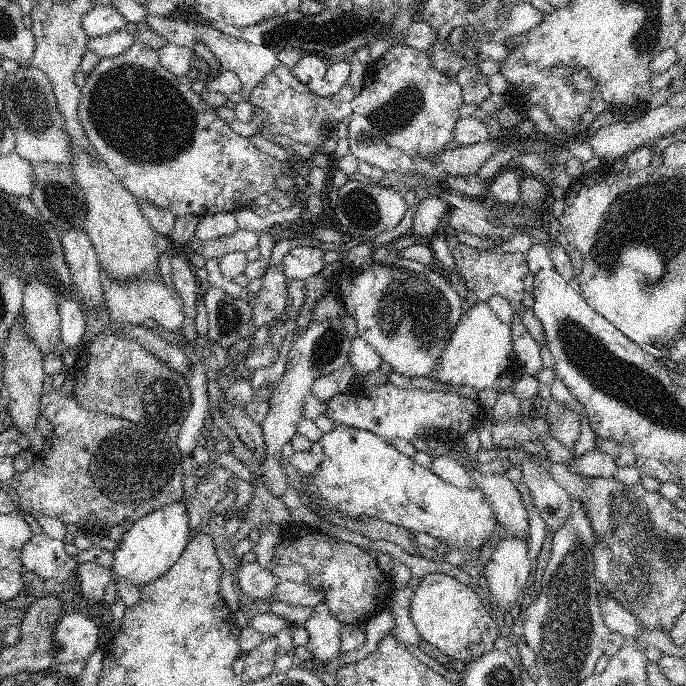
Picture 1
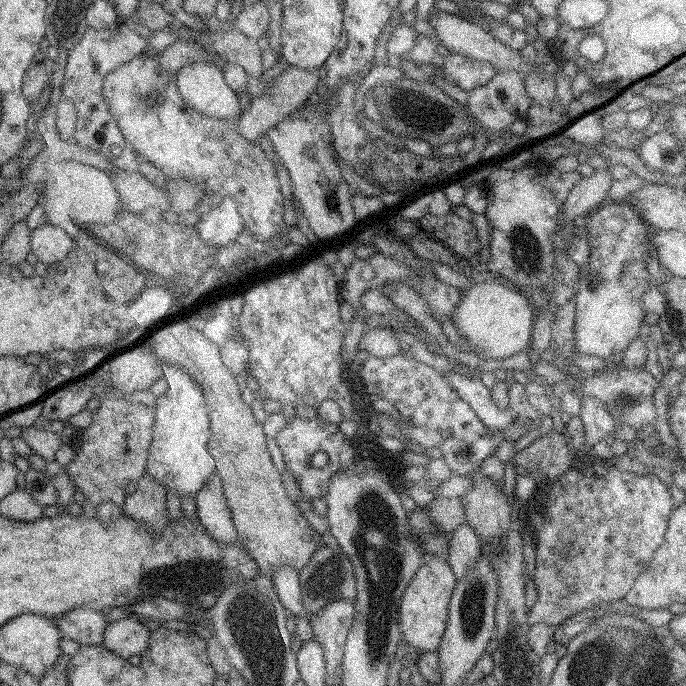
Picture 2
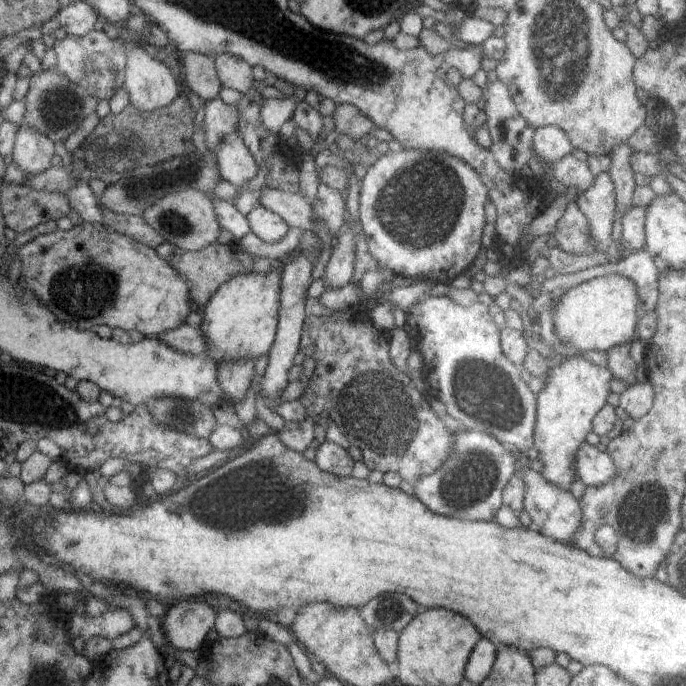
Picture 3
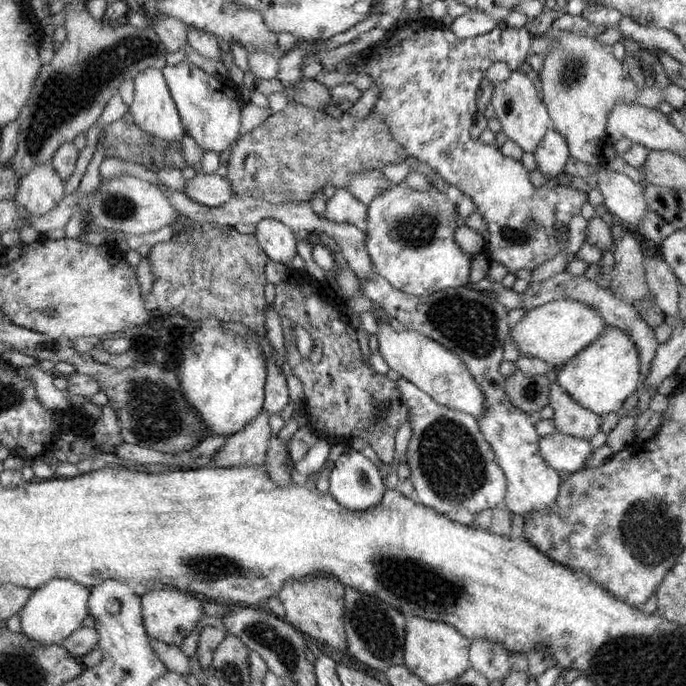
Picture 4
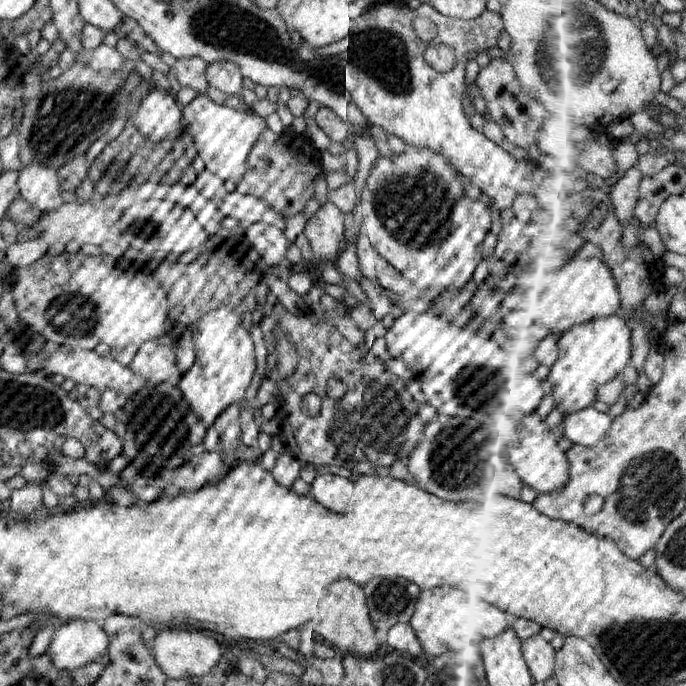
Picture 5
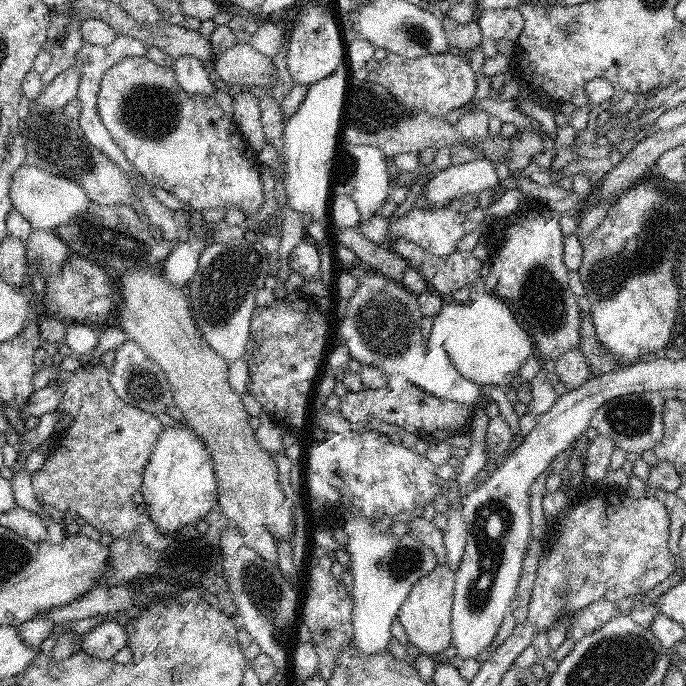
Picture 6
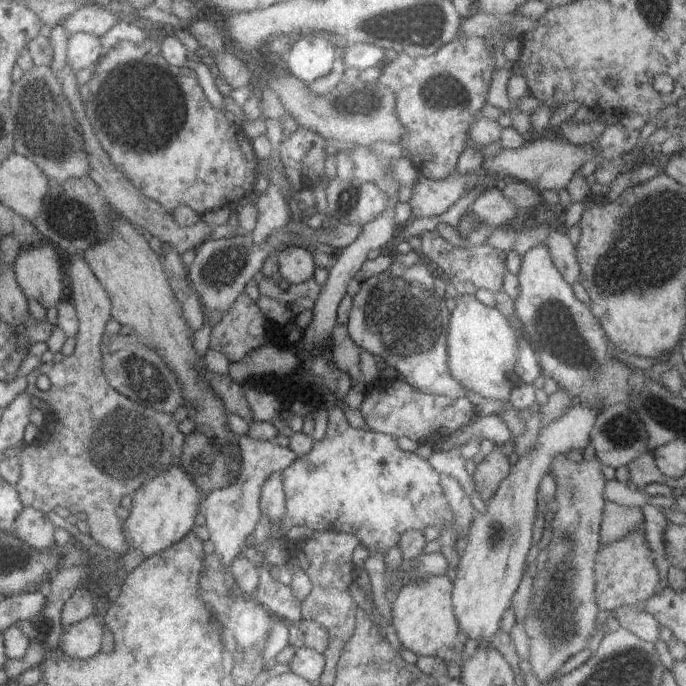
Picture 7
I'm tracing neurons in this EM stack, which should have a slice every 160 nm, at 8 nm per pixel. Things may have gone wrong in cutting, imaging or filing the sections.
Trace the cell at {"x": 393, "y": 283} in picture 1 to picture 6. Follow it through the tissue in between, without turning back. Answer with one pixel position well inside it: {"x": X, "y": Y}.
{"x": 382, "y": 323}

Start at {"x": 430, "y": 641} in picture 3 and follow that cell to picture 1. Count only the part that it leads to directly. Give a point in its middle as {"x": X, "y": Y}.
{"x": 449, "y": 616}

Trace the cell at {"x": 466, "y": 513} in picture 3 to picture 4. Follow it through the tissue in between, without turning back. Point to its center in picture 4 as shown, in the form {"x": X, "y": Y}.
{"x": 449, "y": 464}

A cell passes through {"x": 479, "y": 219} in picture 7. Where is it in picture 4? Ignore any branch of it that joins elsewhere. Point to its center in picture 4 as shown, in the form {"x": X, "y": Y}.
{"x": 409, "y": 236}

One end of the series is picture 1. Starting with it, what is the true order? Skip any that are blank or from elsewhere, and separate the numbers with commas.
1, 7, 6, 2, 4, 5, 3

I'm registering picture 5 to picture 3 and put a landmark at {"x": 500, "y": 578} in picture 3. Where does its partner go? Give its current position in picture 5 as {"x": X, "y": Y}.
{"x": 495, "y": 547}

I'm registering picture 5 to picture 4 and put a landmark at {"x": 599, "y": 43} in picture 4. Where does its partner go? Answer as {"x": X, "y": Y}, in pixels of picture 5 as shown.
{"x": 612, "y": 27}

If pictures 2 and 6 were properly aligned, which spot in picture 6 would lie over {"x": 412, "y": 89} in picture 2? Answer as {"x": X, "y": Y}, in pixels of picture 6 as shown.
{"x": 390, "y": 95}

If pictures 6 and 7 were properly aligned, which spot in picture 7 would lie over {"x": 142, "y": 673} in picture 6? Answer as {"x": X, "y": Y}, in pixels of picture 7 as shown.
{"x": 125, "y": 680}

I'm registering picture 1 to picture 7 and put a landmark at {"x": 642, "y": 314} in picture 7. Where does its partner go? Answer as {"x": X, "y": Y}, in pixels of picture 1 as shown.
{"x": 635, "y": 304}

